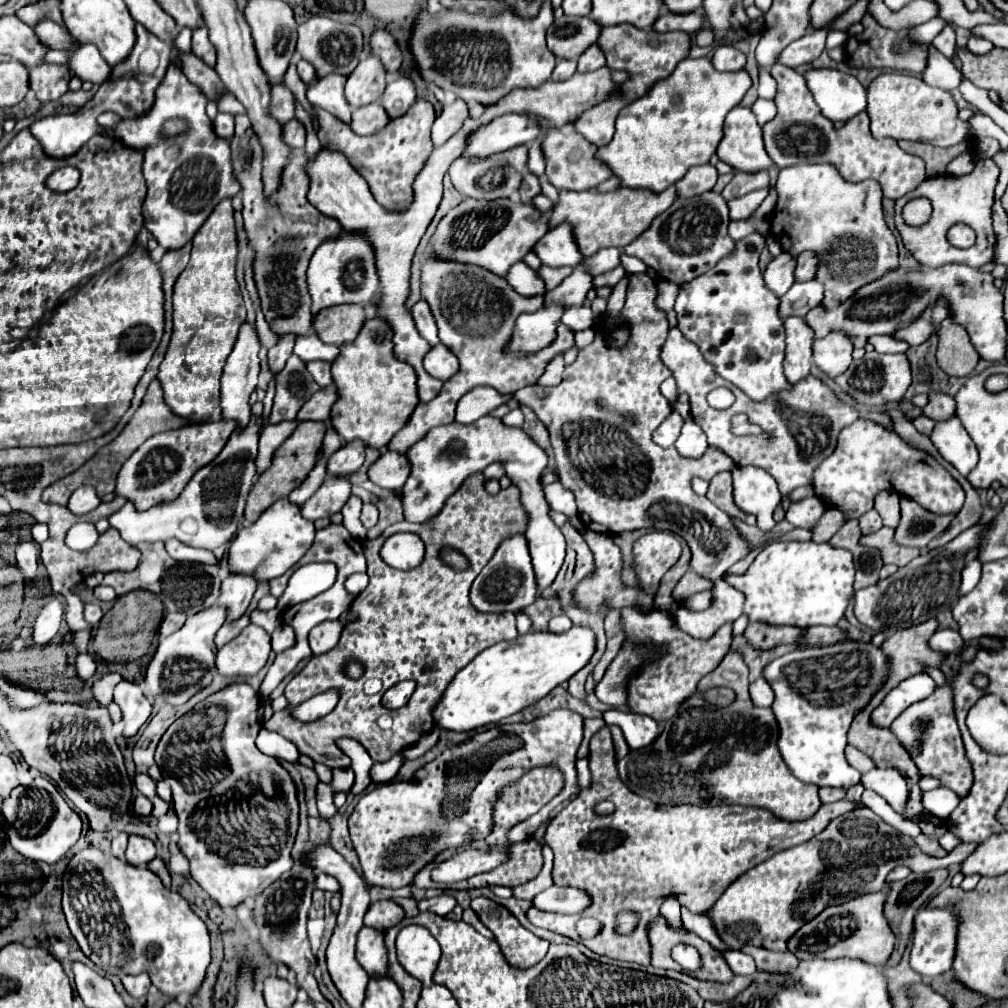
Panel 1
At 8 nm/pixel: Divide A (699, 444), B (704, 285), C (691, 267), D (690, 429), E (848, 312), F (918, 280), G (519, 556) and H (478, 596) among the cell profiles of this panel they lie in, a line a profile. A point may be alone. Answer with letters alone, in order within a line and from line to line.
A D
B
C
E F
G H

